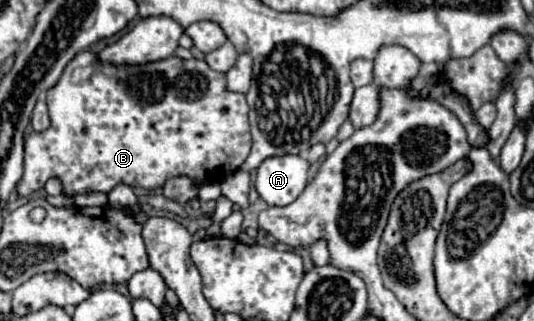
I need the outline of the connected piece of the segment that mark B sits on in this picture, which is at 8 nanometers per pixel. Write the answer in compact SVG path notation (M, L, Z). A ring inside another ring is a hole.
M85 50L85 52L79 52L67 64L67 70L63 72L63 78L59 80L59 84L47 92L47 106L49 106L51 126L43 132L25 132L25 172L23 172L23 178L17 184L17 196L29 196L29 194L41 190L45 186L45 182L53 176L61 180L63 194L67 194L67 196L89 194L89 192L107 194L119 182L123 182L127 186L139 186L139 188L145 188L145 190L155 190L155 188L161 188L167 182L167 178L175 178L175 176L189 176L195 184L205 184L207 178L211 178L211 176L219 178L219 176L229 176L229 174L237 172L241 168L241 164L247 160L249 150L251 150L251 134L249 134L249 120L247 120L249 106L245 102L245 96L229 92L225 88L225 74L211 70L205 60L197 60L197 58L181 60L177 56L171 56L171 58L147 62L147 64L141 64L141 66L127 66L127 64L101 62L95 52Z

